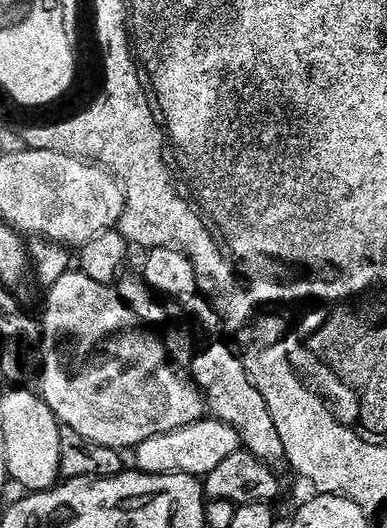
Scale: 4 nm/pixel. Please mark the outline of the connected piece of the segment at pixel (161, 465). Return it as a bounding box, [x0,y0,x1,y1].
[135,419,241,479]

